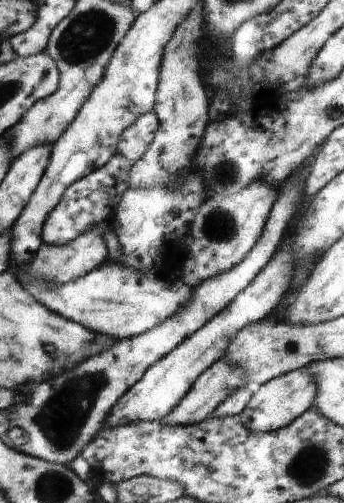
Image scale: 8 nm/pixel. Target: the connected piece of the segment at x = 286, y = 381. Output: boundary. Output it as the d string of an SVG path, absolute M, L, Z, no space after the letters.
M307 367L300 368L254 387L254 394L240 416L256 433L274 433L277 429L286 428L307 412L314 403L315 395L316 383L311 370Z

